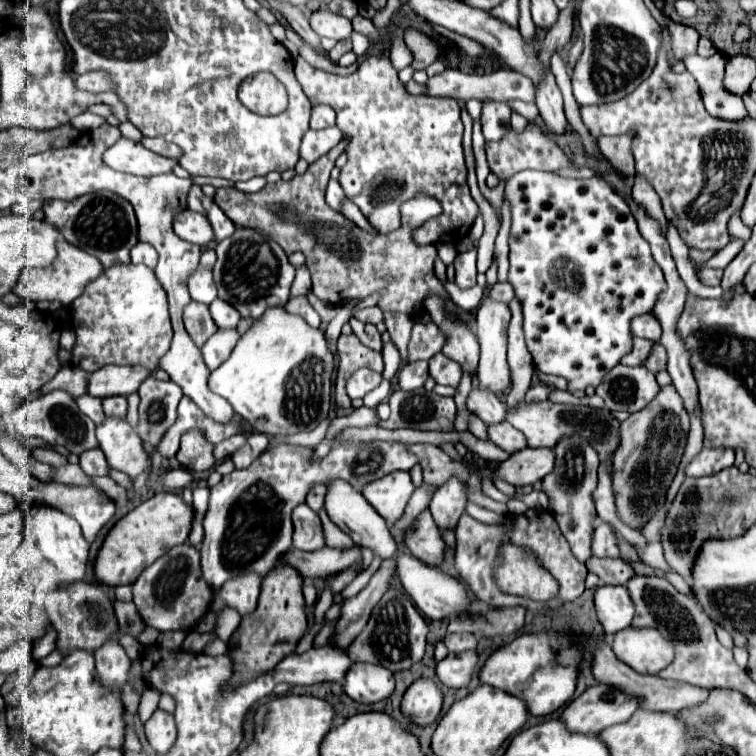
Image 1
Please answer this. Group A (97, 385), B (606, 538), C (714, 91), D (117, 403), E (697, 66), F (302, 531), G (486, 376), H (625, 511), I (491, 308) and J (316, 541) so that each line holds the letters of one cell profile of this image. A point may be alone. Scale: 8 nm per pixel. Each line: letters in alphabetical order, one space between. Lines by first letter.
A
B
C E
D
F J
G I
H

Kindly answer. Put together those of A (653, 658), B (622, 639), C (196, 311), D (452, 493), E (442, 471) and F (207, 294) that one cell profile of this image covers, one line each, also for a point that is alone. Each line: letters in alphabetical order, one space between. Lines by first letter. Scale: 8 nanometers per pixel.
A B
C
D
E
F

